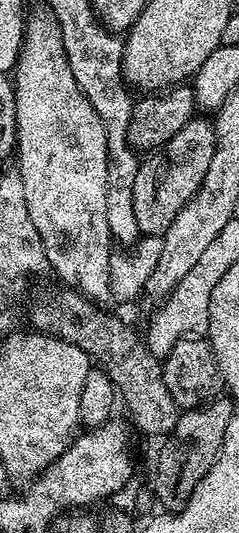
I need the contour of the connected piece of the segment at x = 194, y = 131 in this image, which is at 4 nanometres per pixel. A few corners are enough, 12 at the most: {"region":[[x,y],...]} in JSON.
{"region":[[194,117],[134,177],[141,236],[163,236],[194,197],[216,128]]}

